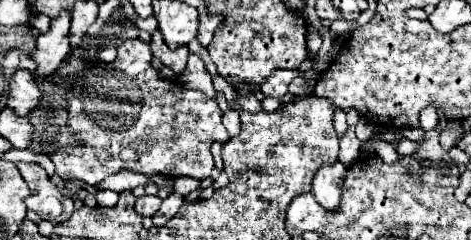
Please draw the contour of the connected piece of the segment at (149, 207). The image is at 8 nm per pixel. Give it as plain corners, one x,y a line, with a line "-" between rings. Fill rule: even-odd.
141,196
137,198
135,202
135,212
141,214
141,216
155,216
155,212
159,210
161,206
161,198
159,196

